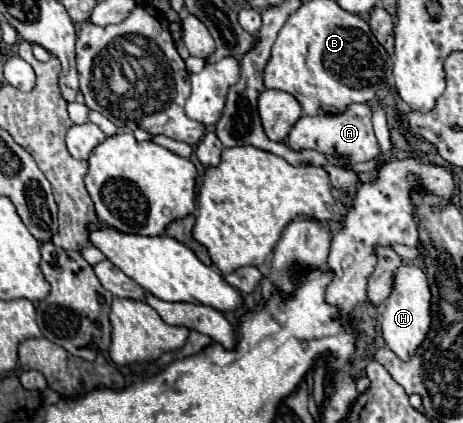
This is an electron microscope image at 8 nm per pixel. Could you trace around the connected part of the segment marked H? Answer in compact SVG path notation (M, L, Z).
M405 263L395 271L395 287L389 295L383 313L381 313L381 331L387 347L399 359L411 359L417 353L417 347L425 341L431 327L431 291L423 269L413 263Z

